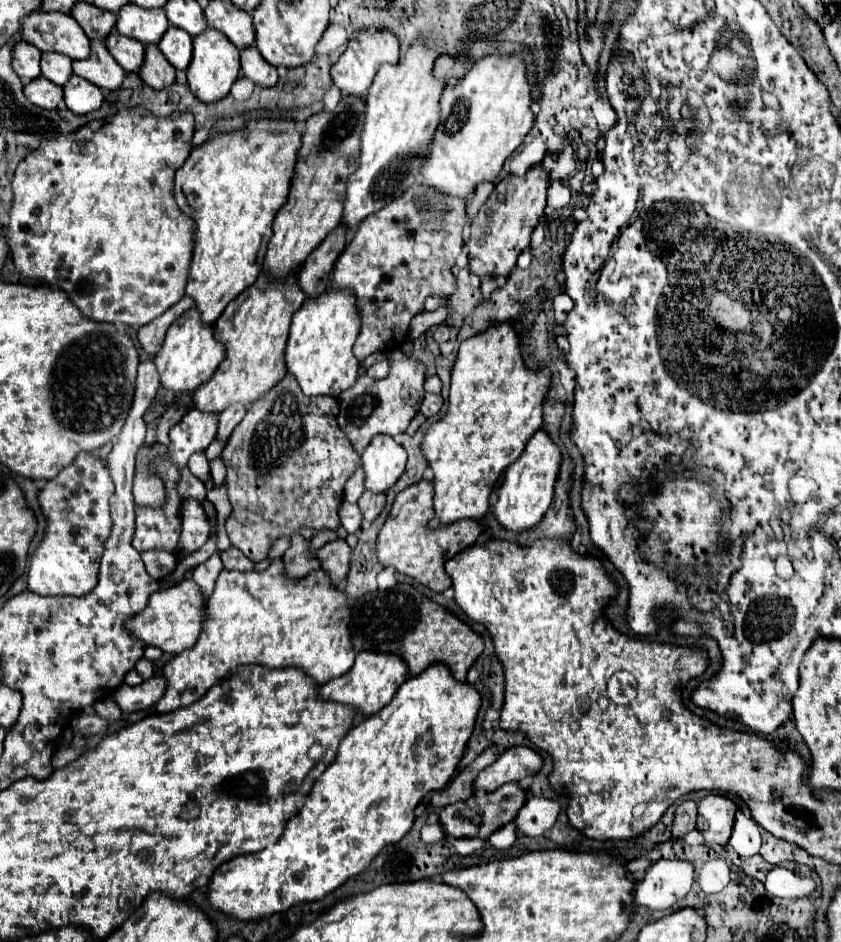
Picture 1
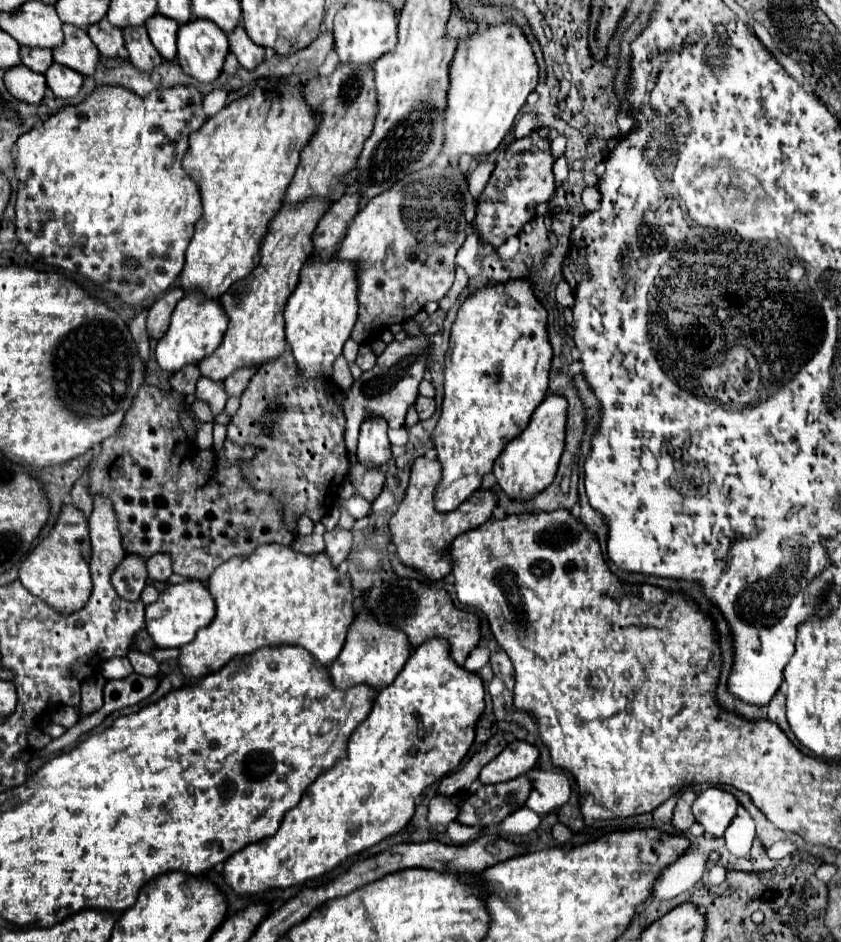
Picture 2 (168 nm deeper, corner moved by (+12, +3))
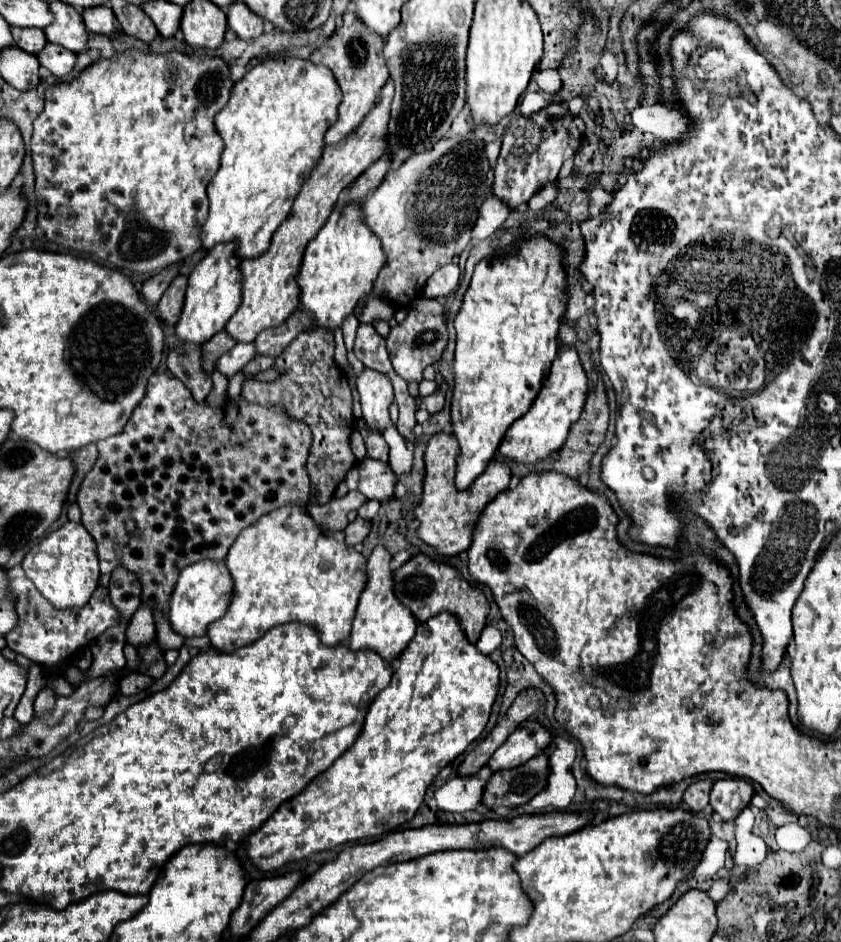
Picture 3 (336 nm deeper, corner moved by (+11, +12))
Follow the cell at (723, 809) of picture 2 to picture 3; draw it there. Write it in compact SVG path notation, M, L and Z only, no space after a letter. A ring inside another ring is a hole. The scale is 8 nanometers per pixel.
M743 778L717 780L711 790L711 806L723 820L735 820L753 794L753 786Z

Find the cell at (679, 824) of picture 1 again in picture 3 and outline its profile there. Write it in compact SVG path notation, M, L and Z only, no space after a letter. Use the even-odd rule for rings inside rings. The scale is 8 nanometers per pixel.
M697 780L693 782L687 790L685 790L685 804L689 806L691 812L701 812L709 806L709 792L711 792L711 786L713 786L713 780Z

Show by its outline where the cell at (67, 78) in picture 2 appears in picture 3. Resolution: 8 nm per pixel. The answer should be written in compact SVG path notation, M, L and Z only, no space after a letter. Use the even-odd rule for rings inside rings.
M47 42L45 48L37 54L37 60L41 62L41 66L49 68L55 76L67 76L75 66L75 54L51 42Z

